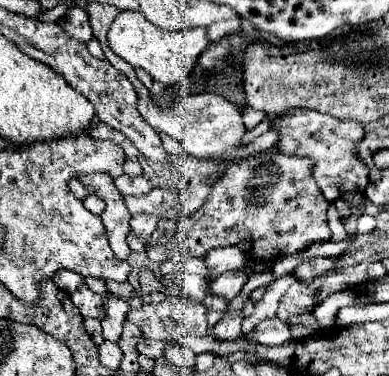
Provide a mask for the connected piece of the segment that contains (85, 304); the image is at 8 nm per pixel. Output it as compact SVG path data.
M80 284L78 290L70 296L74 306L80 310L82 318L98 318L104 320L106 310L104 310L104 296L94 294L86 284Z

